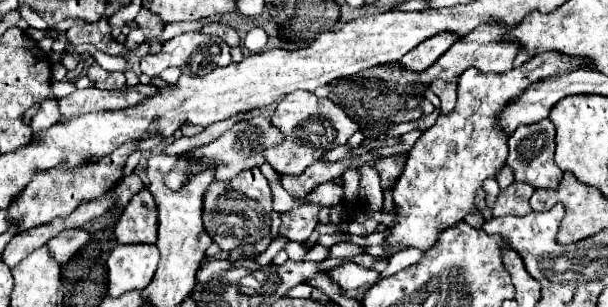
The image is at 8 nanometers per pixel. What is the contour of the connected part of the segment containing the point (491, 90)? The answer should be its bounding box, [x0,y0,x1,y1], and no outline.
[386,53,588,251]

